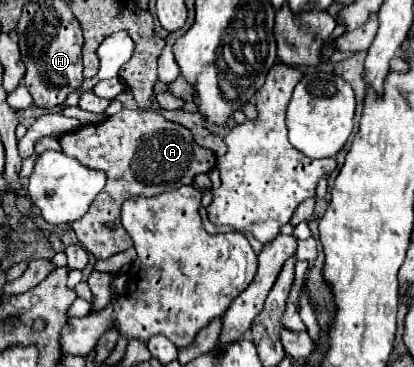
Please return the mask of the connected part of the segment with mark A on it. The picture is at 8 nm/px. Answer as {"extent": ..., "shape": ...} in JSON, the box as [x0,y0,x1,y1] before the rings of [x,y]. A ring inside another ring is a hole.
{"extent":[59,108,215,260],"shape":[[[123,108],[119,114],[109,116],[105,122],[81,124],[79,128],[59,136],[61,150],[75,156],[81,164],[107,172],[107,184],[101,194],[91,202],[89,212],[73,222],[73,230],[97,260],[109,260],[113,254],[125,252],[131,246],[131,238],[121,226],[121,206],[135,196],[155,196],[179,186],[191,186],[197,174],[209,174],[215,168],[215,154],[209,148],[199,146],[193,134],[181,124],[165,120],[155,112],[139,112]],[[105,222],[113,224],[113,230],[105,228]]]}

